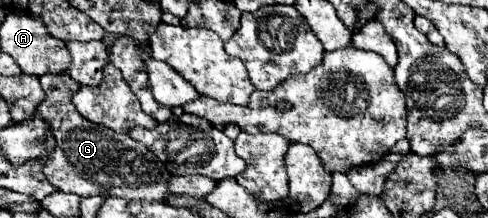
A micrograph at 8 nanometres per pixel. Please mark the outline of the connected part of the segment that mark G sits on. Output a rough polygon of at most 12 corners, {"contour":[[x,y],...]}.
{"contour":[[44,73],[56,189],[168,201],[170,173],[128,133],[88,123],[78,83]]}

